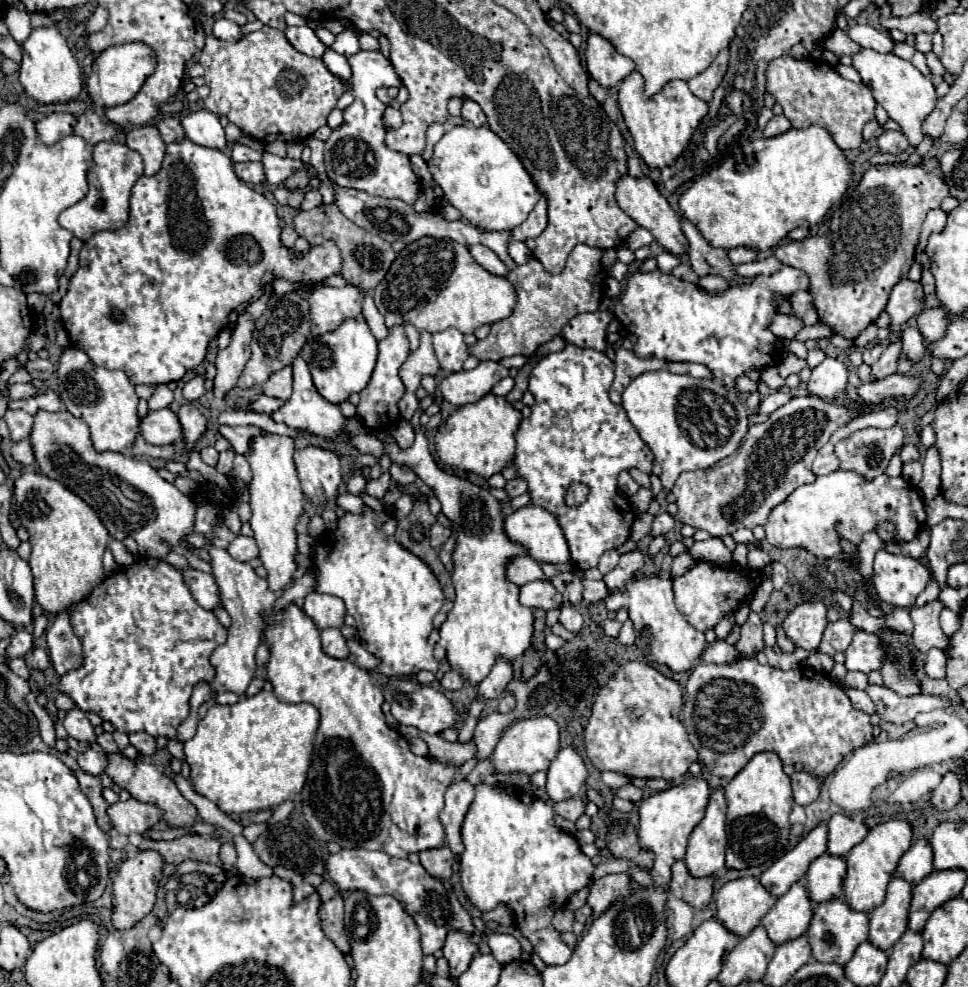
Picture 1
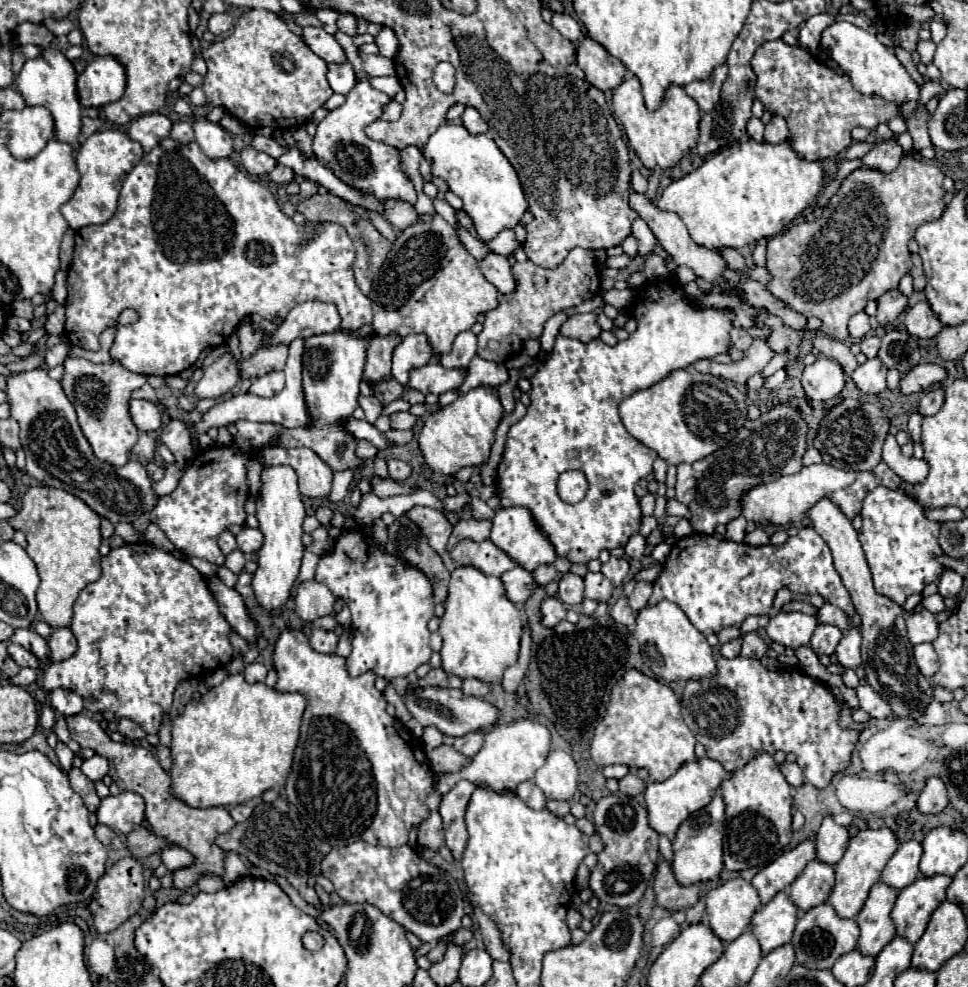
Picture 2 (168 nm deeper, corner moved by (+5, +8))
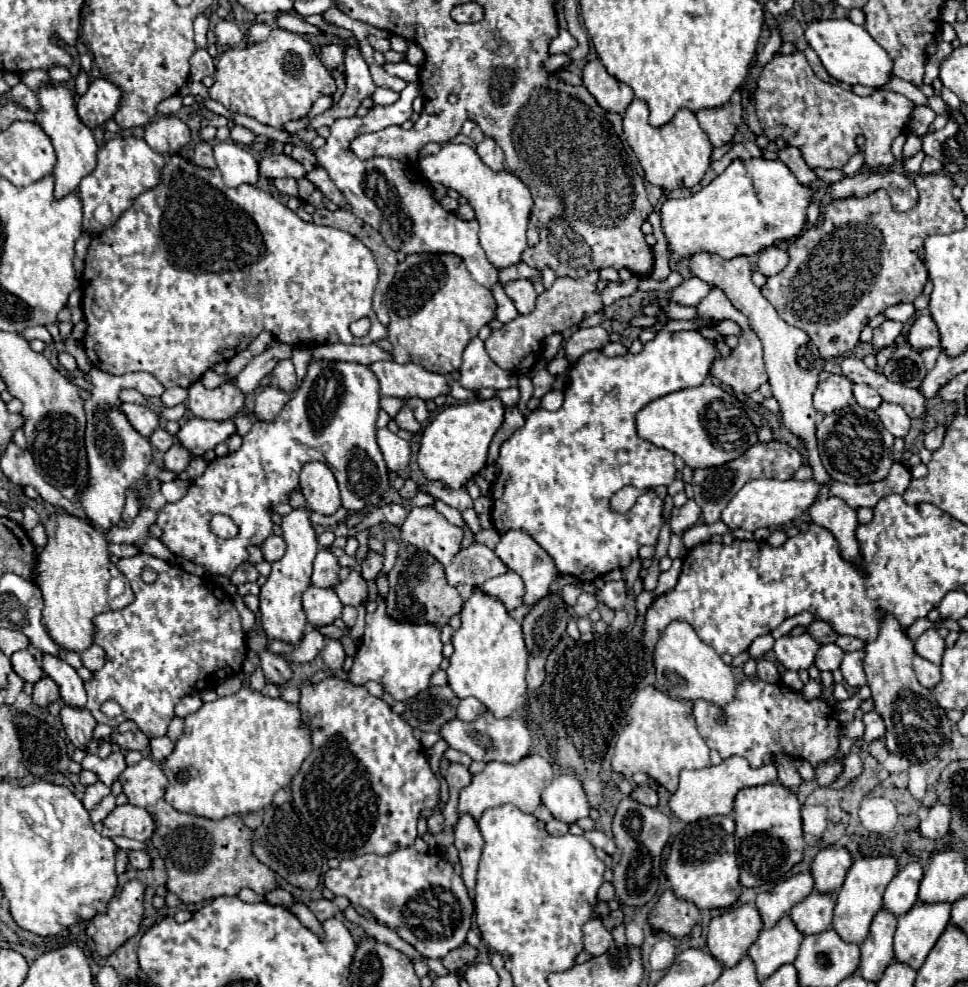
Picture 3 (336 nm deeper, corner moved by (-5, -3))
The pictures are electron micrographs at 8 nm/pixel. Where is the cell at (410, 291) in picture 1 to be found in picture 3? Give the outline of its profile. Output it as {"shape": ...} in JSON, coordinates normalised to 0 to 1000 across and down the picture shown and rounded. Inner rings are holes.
{"shape":[[[421,258],[415,266],[411,266],[409,281],[399,299],[399,309],[403,317],[401,343],[407,350],[405,362],[411,368],[424,366],[450,378],[473,376],[479,352],[500,329],[506,327],[506,323],[510,323],[512,317],[510,299],[486,283],[479,264],[471,258]]]}

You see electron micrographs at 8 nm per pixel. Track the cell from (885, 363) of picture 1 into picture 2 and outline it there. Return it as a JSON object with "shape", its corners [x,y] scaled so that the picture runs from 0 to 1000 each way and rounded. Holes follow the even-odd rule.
{"shape":[[[905,361],[905,363],[895,365],[890,371],[886,371],[880,377],[880,385],[884,387],[884,391],[890,397],[895,397],[895,399],[907,399],[907,397],[915,395],[915,377],[917,377],[917,373]]]}

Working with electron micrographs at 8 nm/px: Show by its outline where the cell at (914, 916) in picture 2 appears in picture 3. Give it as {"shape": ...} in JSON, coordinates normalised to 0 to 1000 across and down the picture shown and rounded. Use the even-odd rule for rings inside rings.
{"shape":[[[946,915],[938,925],[930,927],[924,947],[924,974],[936,976],[948,984],[977,941],[981,933],[981,921],[981,915]]]}

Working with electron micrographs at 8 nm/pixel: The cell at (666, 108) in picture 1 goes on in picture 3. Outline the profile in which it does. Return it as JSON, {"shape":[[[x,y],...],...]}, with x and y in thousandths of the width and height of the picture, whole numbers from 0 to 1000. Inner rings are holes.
{"shape":[[[655,100],[651,108],[643,116],[644,137],[653,149],[655,157],[659,159],[667,183],[674,187],[680,187],[684,191],[696,194],[696,191],[715,191],[721,187],[731,169],[733,169],[733,157],[736,157],[736,145],[731,137],[727,137],[725,129],[721,127],[721,121],[715,112],[705,110],[698,114],[694,125],[686,129],[674,129],[669,125],[669,106],[661,100]]]}

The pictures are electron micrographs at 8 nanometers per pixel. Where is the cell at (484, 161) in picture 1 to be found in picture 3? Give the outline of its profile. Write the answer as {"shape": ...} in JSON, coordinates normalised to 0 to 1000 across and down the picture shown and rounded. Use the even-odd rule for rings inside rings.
{"shape":[[[461,145],[448,157],[440,157],[432,163],[434,173],[444,185],[457,185],[461,191],[473,194],[486,204],[496,228],[496,248],[502,254],[504,264],[512,273],[521,273],[537,266],[539,254],[545,250],[543,232],[550,212],[550,200],[545,189],[525,173],[504,173],[492,153],[486,147]]]}

